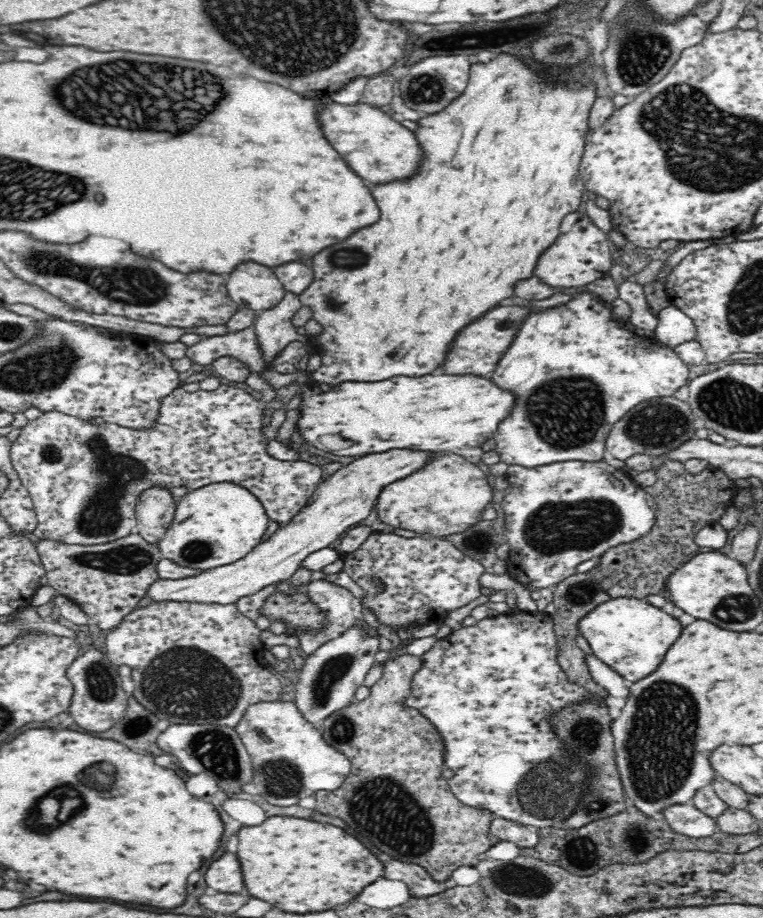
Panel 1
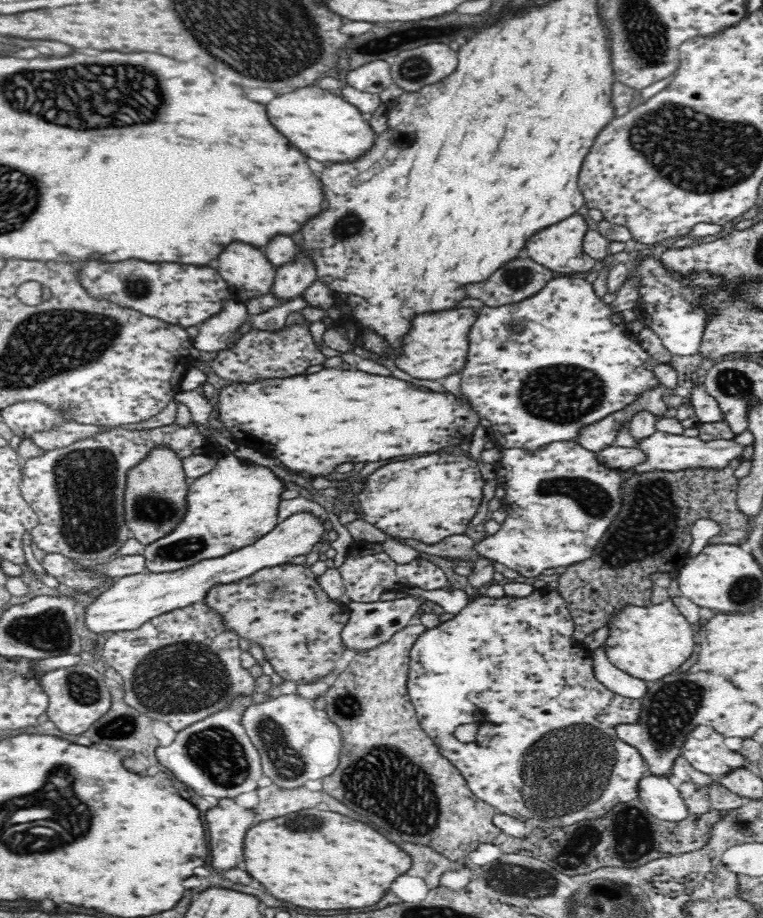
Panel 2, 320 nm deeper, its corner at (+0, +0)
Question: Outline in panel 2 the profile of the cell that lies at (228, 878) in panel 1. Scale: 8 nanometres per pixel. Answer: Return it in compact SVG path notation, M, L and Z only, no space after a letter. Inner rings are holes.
M220 798L218 804L206 812L206 824L210 832L212 866L228 870L243 865L242 844L248 828L256 824L255 811L240 806L234 798Z

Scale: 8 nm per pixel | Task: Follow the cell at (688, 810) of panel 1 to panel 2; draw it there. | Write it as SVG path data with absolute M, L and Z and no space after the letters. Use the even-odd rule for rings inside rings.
M644 773L638 780L638 798L660 820L678 822L689 814L680 791L666 776Z

